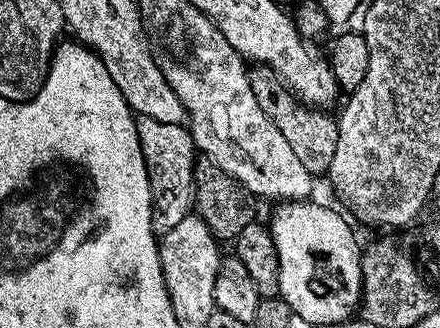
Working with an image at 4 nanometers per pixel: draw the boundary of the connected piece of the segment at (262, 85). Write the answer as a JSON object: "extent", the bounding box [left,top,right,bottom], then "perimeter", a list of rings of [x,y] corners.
{"extent":[250,64,337,175],"perimeter":[[[255,64],[250,69],[250,82],[252,83],[252,95],[256,95],[256,103],[260,107],[260,111],[264,111],[264,115],[268,115],[272,119],[272,123],[276,123],[276,127],[280,127],[280,135],[284,135],[284,139],[288,139],[288,144],[292,146],[292,152],[300,158],[300,164],[304,166],[304,171],[308,171],[311,175],[319,175],[318,173],[322,173],[322,175],[329,174],[332,155],[336,155],[337,120],[333,116],[329,117],[328,114],[321,113],[318,109],[310,109],[314,107],[307,107],[303,104],[287,88],[282,78],[275,75],[267,65]]]}

